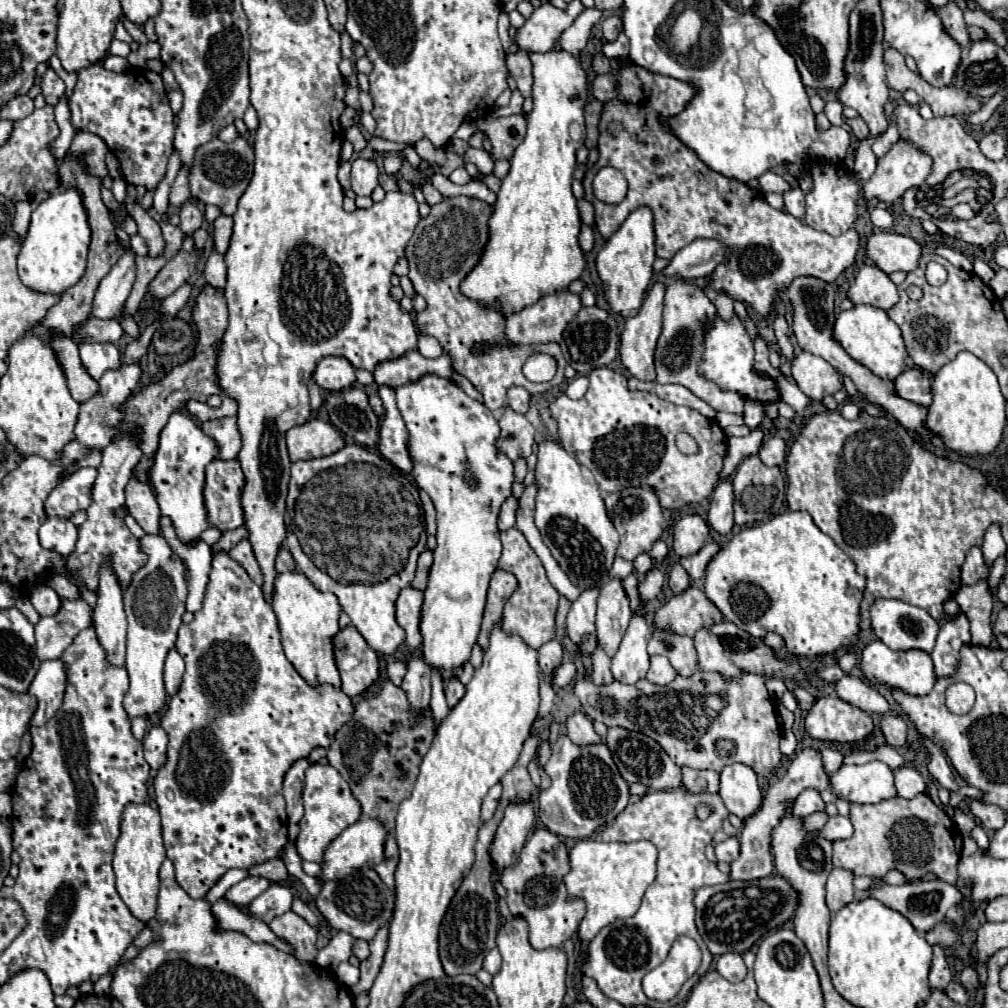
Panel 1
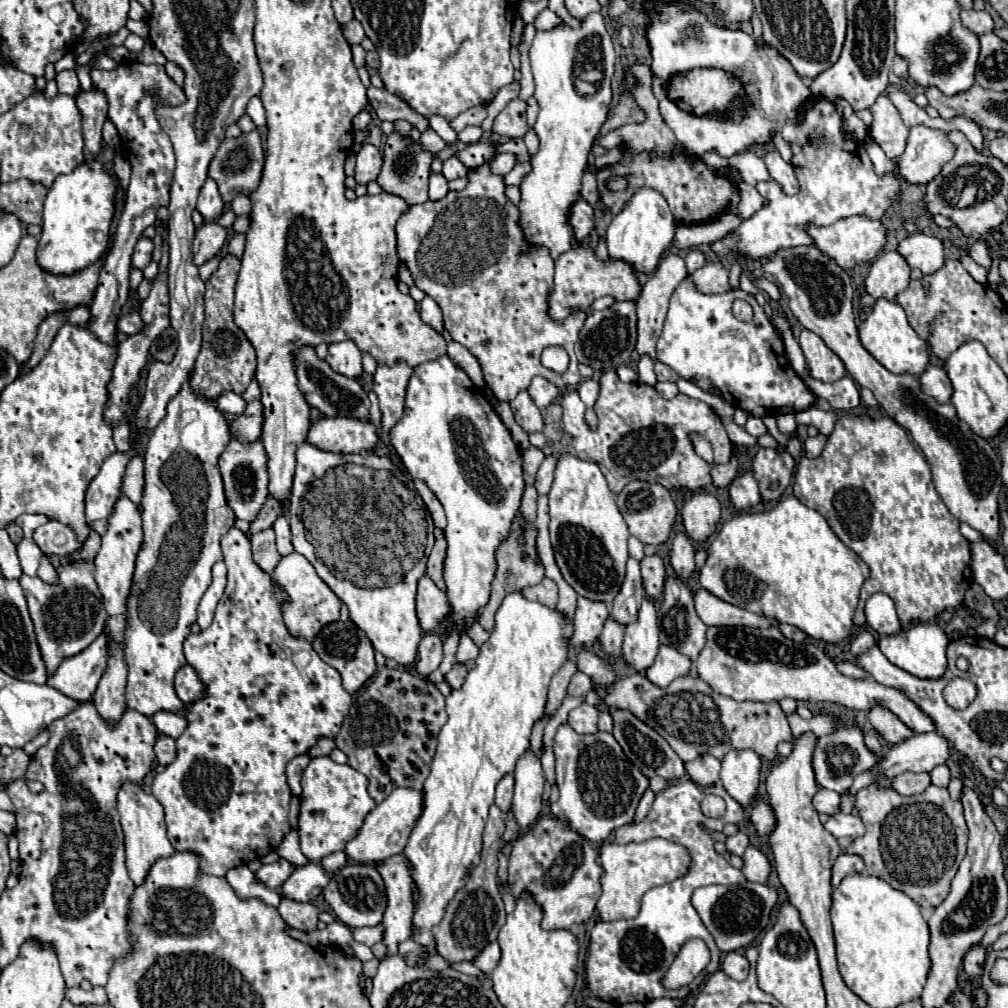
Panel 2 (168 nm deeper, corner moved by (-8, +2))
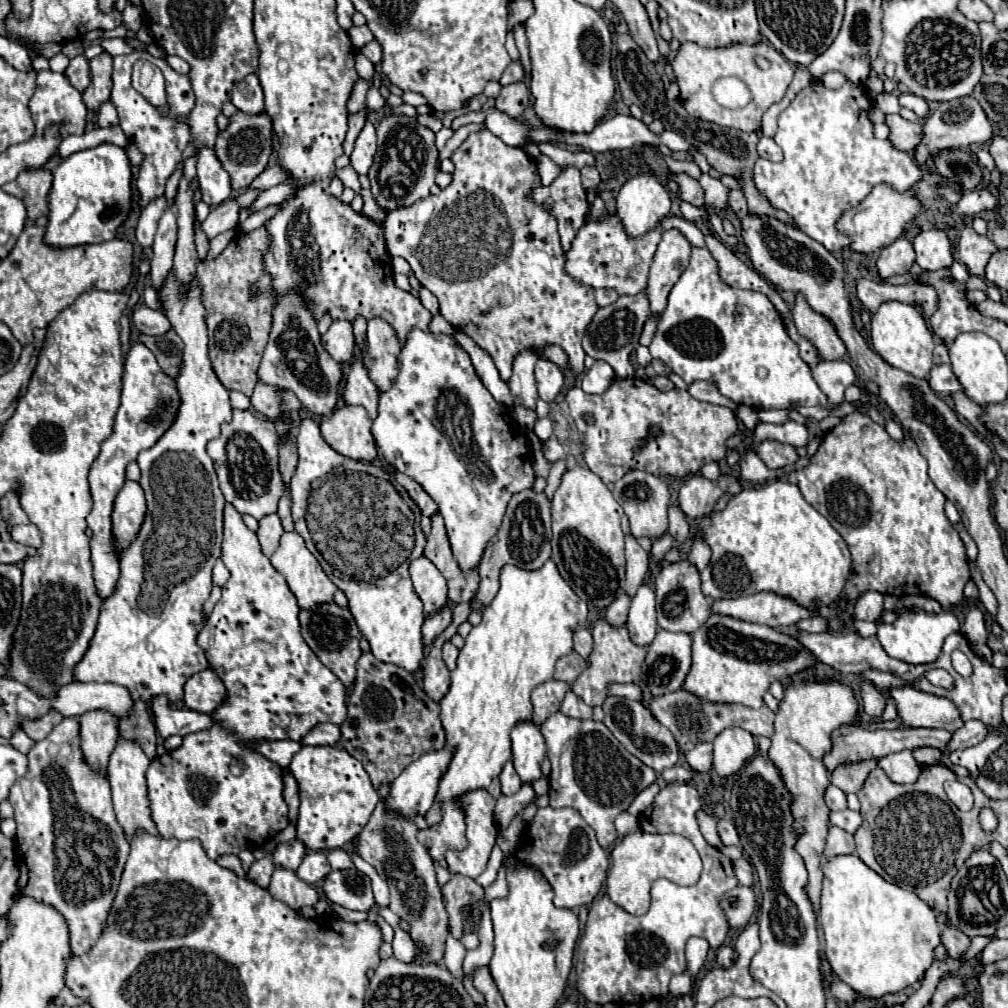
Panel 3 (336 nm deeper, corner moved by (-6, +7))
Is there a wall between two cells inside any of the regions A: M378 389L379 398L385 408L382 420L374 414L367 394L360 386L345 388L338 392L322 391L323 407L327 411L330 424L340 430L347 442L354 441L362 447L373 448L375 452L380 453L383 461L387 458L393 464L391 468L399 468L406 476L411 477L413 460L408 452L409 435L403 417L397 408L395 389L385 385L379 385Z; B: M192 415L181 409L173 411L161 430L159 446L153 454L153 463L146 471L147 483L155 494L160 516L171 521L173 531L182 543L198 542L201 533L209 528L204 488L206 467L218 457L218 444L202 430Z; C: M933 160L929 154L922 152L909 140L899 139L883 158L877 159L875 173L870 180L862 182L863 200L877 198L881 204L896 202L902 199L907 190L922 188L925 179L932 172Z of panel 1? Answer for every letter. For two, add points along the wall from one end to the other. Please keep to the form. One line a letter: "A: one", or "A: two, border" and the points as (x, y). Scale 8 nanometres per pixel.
A: two, border (381, 420), (379, 422), (378, 441), (374, 448)
B: one
C: one

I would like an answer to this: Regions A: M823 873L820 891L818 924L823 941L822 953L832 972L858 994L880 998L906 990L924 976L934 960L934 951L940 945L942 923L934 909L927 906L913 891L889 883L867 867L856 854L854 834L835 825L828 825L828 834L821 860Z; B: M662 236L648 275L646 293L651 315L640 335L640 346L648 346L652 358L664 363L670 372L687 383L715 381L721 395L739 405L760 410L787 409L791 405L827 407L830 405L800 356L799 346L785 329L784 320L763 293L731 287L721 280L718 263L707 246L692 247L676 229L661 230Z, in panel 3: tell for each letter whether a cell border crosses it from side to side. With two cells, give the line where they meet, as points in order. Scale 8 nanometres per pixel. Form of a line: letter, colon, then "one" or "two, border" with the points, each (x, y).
A: two, border (855, 854), (851, 852), (834, 854), (829, 858), (823, 857)
B: two, border (692, 247), (686, 267), (672, 285), (665, 306), (655, 318), (654, 334), (647, 345)

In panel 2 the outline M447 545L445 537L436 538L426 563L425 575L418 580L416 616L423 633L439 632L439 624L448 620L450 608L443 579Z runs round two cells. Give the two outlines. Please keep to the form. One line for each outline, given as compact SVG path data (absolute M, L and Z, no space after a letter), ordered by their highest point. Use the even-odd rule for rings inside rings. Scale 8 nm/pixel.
M436 538L435 544L432 546L425 571L425 575L429 576L430 580L433 580L435 586L440 590L446 591L446 584L443 579L443 564L445 561L446 549L447 549L446 539Z
M424 575L418 580L416 594L416 616L423 633L439 632L439 624L447 622L450 612L446 591L435 586L429 576Z

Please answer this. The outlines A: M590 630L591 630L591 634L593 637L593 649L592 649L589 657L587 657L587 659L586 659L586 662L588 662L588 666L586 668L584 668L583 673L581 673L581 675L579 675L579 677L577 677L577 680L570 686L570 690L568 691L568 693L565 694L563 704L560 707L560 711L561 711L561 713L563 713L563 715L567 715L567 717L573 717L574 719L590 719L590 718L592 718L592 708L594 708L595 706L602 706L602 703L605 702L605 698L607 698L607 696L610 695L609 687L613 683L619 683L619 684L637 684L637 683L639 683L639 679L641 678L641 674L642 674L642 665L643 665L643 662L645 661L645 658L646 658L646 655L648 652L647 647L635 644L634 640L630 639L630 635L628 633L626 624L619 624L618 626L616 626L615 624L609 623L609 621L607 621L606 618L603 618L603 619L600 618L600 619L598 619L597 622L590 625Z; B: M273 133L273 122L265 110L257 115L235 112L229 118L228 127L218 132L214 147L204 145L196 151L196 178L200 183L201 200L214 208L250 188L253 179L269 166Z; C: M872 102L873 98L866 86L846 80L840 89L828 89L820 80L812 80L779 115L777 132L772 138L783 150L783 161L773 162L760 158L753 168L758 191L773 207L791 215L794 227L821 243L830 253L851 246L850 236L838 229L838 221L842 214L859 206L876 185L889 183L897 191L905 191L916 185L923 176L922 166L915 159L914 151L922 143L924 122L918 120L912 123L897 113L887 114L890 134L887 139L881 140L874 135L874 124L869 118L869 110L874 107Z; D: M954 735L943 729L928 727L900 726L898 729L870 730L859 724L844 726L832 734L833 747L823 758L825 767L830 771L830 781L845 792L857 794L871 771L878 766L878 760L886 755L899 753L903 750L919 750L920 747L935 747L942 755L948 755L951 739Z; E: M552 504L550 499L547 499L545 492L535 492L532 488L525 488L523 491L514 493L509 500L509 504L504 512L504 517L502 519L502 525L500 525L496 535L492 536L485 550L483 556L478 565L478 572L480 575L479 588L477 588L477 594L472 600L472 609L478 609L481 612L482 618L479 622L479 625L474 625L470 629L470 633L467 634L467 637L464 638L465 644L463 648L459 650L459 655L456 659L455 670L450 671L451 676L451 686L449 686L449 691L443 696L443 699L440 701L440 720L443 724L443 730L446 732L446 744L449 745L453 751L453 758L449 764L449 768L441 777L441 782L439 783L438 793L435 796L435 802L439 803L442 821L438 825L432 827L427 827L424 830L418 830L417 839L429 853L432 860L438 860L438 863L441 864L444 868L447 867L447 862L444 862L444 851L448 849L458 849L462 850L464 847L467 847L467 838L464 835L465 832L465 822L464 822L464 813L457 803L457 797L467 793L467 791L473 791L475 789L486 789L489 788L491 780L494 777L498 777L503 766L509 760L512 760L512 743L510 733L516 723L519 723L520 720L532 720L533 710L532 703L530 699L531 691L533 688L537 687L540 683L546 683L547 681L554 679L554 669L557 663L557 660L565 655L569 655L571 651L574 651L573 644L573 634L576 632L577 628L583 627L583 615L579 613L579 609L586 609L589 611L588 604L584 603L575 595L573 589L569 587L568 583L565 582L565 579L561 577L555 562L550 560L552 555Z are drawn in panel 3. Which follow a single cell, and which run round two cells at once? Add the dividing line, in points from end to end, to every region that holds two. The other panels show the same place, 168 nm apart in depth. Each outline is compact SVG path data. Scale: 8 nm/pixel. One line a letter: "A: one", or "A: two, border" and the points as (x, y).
A: two, border (570, 690), (581, 698), (592, 707)
B: two, border (214, 147), (218, 160), (230, 177), (231, 188), (235, 193)
C: two, border (887, 138), (896, 146), (913, 154)
D: two, border (878, 759), (873, 757), (856, 759), (850, 763), (840, 763), (830, 772)
E: two, border (549, 560), (534, 570), (526, 570), (507, 563), (499, 572), (498, 590), (481, 610)

